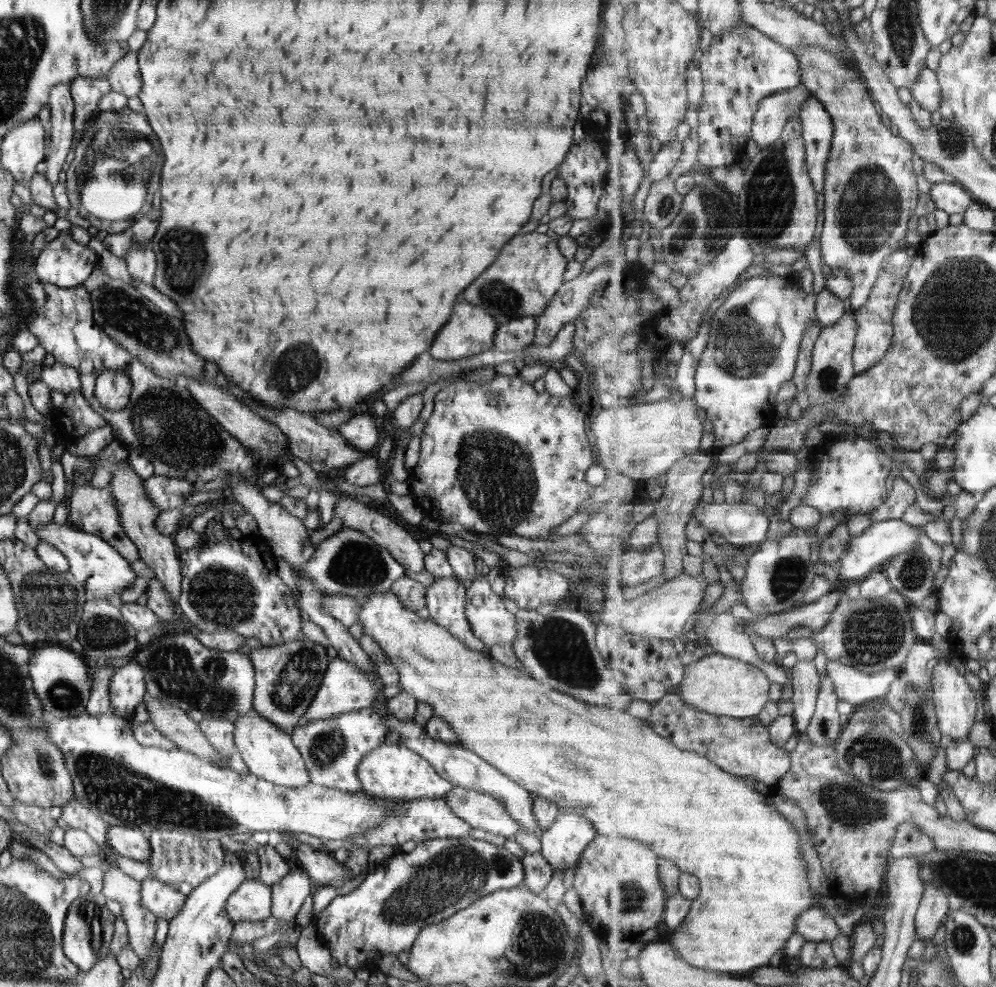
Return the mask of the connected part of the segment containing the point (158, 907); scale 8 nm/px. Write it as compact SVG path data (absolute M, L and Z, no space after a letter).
M148 878L141 881L142 906L157 918L171 921L180 913L187 896L178 889L158 879Z

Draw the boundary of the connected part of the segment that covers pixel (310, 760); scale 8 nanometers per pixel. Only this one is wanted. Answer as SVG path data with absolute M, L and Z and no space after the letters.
M372 707L296 726L291 739L308 769L310 783L352 794L364 791L357 776L360 761L388 740L383 720Z

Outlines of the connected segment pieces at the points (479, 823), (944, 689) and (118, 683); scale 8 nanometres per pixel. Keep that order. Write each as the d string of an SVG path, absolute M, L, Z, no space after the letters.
M453 787L444 798L454 814L471 824L472 828L481 828L492 834L512 838L524 831L523 826L515 821L503 804L493 796Z
M950 658L941 659L933 672L933 686L936 690L934 700L941 720L941 729L950 740L966 740L972 736L972 730L978 722L978 714L980 714L978 696L976 696L974 686L968 682L968 678L954 664L950 663Z
M135 658L119 668L110 679L108 698L110 698L110 712L117 717L127 720L138 705L146 698L144 670Z

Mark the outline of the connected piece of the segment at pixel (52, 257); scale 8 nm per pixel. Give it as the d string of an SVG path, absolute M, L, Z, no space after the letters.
M60 231L58 236L48 242L36 259L36 276L45 284L54 284L60 288L78 287L92 275L95 264L99 262L98 254L89 245L82 245L72 239L72 233Z

